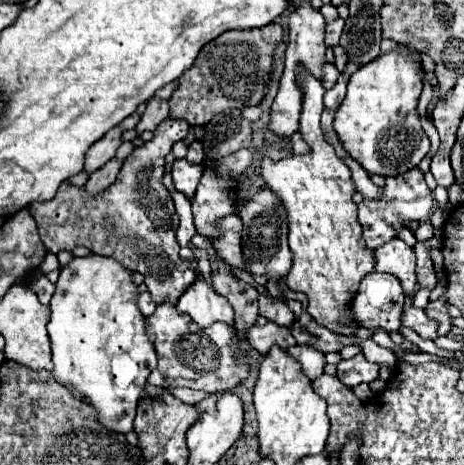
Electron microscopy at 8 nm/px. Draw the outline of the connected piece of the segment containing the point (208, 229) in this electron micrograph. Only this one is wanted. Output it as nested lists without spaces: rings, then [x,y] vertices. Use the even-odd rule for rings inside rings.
[[[240,149],[228,157],[218,159],[218,163],[214,163],[214,167],[210,171],[206,171],[200,179],[200,185],[196,189],[194,201],[192,201],[192,211],[194,211],[194,225],[196,231],[208,239],[214,239],[218,235],[214,223],[230,213],[234,213],[234,203],[236,203],[236,195],[232,193],[236,189],[236,175],[244,173],[252,163],[252,149]]]

